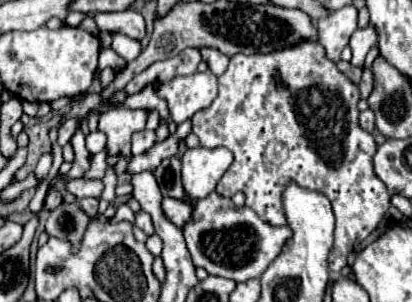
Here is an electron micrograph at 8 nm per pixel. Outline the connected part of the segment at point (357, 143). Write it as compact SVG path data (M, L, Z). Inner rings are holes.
M300 42L300 44L294 46L294 48L286 48L286 50L278 50L278 52L270 52L270 54L250 54L250 56L246 56L246 54L236 54L236 56L232 56L232 58L230 58L230 64L228 64L228 68L226 68L226 72L218 78L218 98L212 102L212 106L208 106L208 108L204 108L204 110L200 110L200 112L196 112L196 114L192 116L192 132L200 138L200 146L206 146L206 148L224 146L224 148L228 148L228 150L234 154L234 162L232 162L232 166L224 172L224 176L220 178L220 182L218 182L218 186L216 186L216 192L218 192L220 196L226 196L226 198L232 198L232 196L236 194L236 190L244 192L244 194L246 194L246 206L252 208L266 224L270 224L270 226L284 226L284 224L286 224L286 216L284 216L284 210L282 210L282 190L284 190L284 182L286 182L286 180L294 180L294 182L298 182L300 186L318 190L318 192L322 192L322 194L326 194L326 196L330 198L332 208L334 208L334 214L336 214L336 230L334 230L334 240L336 240L336 242L334 242L334 246L332 246L332 250L330 250L330 258L328 258L332 272L340 272L340 270L346 266L346 256L348 256L348 252L354 250L354 248L358 248L358 246L374 232L374 228L376 228L378 222L386 216L386 212L388 212L388 208L390 208L390 194L388 194L388 190L384 188L384 182L374 174L372 158L374 158L374 154L376 154L376 142L374 142L374 138L372 138L370 132L366 132L366 130L362 130L362 128L358 126L358 100L360 100L358 86L356 86L354 82L350 82L350 80L336 68L336 64L334 64L332 60L326 58L326 52L324 52L322 44L320 44L320 42ZM306 88L324 88L324 90L316 90L318 94L314 94L314 92L310 94L310 92L308 92L308 94L304 96ZM326 92L328 92L328 110L324 110L322 104L320 104L320 102L322 102L322 96L326 96ZM274 144L278 144L280 148L284 148L284 152L280 150L280 158L278 158L278 160L274 160L274 158L270 158L270 156L266 154L268 146L274 146Z

